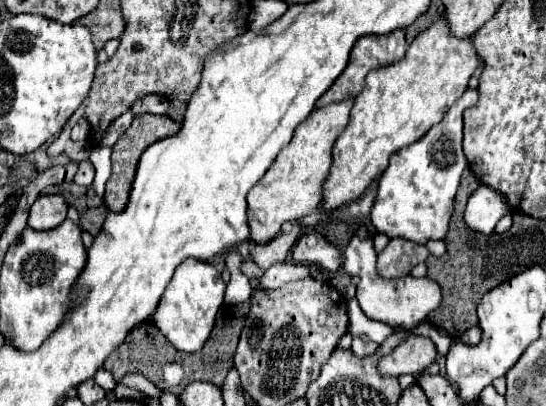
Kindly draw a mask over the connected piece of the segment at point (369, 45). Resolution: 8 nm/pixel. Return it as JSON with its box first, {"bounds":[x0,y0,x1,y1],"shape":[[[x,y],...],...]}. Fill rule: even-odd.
{"bounds":[317,29,407,107],"shape":[[[395,29],[393,33],[389,35],[363,35],[355,41],[353,49],[351,49],[351,57],[349,57],[349,63],[345,67],[345,71],[337,77],[337,81],[331,85],[331,89],[319,99],[317,107],[325,107],[329,103],[335,103],[335,101],[343,101],[343,99],[349,99],[349,97],[355,97],[361,93],[361,89],[365,87],[365,77],[371,69],[377,69],[381,65],[389,65],[389,63],[395,63],[399,61],[407,51],[407,41],[405,41],[405,29]]]}

